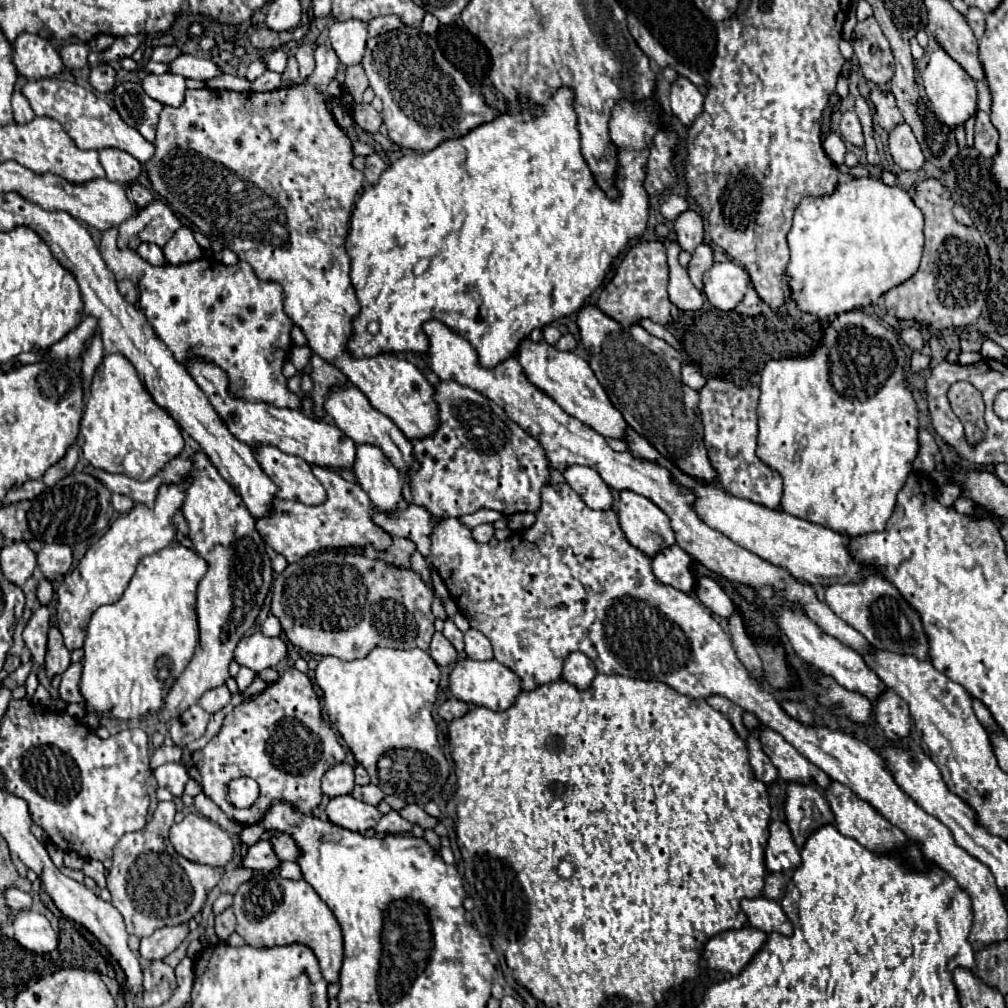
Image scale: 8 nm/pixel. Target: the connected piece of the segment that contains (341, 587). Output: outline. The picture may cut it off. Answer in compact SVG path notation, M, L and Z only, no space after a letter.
M321 551L317 555L307 555L301 561L287 565L287 569L273 579L273 603L271 613L279 617L287 639L313 653L313 655L333 655L345 661L361 659L375 647L391 649L429 649L433 629L433 591L421 581L421 577L411 569L397 569L381 559L367 559L357 553L335 553Z

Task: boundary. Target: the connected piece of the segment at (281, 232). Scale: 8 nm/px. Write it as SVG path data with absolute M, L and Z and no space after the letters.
M319 45L315 49L315 55L317 55L317 67L305 79L305 83L301 83L301 85L283 85L277 91L265 91L265 93L253 93L253 91L237 93L237 91L225 91L225 89L223 91L215 91L215 89L207 89L207 87L203 87L203 89L187 89L185 101L183 101L181 107L177 107L177 109L175 107L163 107L161 119L159 119L159 125L157 125L157 137L153 141L155 153L149 159L149 163L143 165L143 169L147 173L151 189L157 195L161 195L171 205L171 209L177 215L181 215L183 219L187 219L193 227L197 227L209 239L221 239L225 247L229 247L233 253L237 253L239 259L247 261L253 267L257 279L261 279L261 281L273 281L273 283L281 285L283 295L285 295L285 313L293 319L293 323L297 327L303 329L303 333L305 333L305 337L307 337L309 347L313 349L313 353L317 353L319 357L323 357L331 365L339 367L349 377L349 381L367 395L369 403L377 411L381 411L383 415L387 415L405 433L405 437L409 437L409 439L425 439L425 437L433 435L433 431L437 431L437 427L441 425L439 415L437 415L437 403L435 403L435 387L425 379L425 375L413 363L409 363L407 359L399 359L397 355L391 355L391 353L381 353L377 357L371 357L369 361L367 359L357 361L357 359L353 359L347 353L347 341L351 337L351 321L359 313L359 303L357 303L351 279L349 279L349 267L351 267L351 263L349 263L349 255L345 251L345 237L349 233L349 215L353 211L355 197L359 195L359 191L365 185L365 177L363 177L361 171L357 171L351 165L351 161L355 157L353 155L353 141L335 123L335 117L327 109L327 99L329 99L327 87L329 87L329 83L337 75L339 59L337 59L335 51L329 49L329 47L325 47L325 45Z

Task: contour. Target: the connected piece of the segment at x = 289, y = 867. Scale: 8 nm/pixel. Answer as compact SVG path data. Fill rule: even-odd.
M283 861L281 865L279 865L279 873L283 875L283 877L287 877L287 879L301 879L303 875L301 875L301 867L297 865L297 863L289 863L289 861Z

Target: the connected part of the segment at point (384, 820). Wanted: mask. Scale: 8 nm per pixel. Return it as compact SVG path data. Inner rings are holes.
M391 811L391 813L383 815L383 817L379 819L379 823L375 825L375 831L377 831L379 835L411 833L411 829L413 829L413 825L411 825L407 819L403 819L397 811Z

